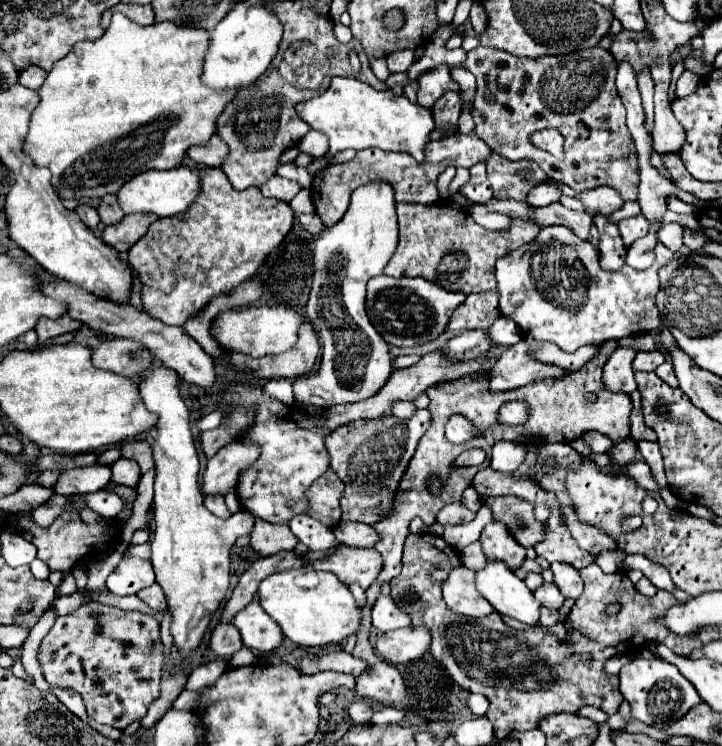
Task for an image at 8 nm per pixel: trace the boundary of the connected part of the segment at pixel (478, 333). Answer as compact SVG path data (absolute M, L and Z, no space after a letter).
M467 330L455 338L451 338L441 350L451 360L463 360L463 358L475 358L491 348L491 338L485 330Z

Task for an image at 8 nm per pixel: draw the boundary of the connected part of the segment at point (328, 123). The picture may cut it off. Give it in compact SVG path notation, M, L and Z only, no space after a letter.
M331 82L331 86L297 106L297 114L313 128L329 136L329 154L341 150L381 148L391 152L407 152L417 162L425 160L425 146L435 128L431 110L413 104L405 94L395 96L391 90L375 90L363 82Z

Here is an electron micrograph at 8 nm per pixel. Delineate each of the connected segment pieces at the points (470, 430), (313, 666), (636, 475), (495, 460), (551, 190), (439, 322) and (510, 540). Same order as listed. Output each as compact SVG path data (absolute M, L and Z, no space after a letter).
M451 416L449 422L447 422L447 428L445 428L447 440L453 440L453 442L459 440L459 444L471 440L471 438L475 436L475 432L477 432L477 430L475 430L475 428L471 426L471 422L469 422L467 418L463 418L463 416Z
M343 650L325 654L317 660L303 658L299 662L299 666L303 668L305 674L315 674L315 672L321 672L321 670L333 670L333 672L345 672L345 674L353 674L353 676L359 676L369 668L367 662L363 662L363 660L355 658L353 654L343 652Z
M631 462L628 466L620 467L618 465L612 465L609 467L598 467L597 470L602 473L623 473L623 476L635 480L635 484L643 490L649 490L649 492L657 492L657 484L651 476L651 470L647 466L647 462Z
M503 442L503 444L495 446L495 450L501 450L501 448L503 448L503 452L491 454L491 468L499 470L499 472L517 470L525 458L525 446L517 444L517 442Z
M551 182L551 184L539 184L539 186L535 186L529 192L527 202L531 206L547 206L551 202L559 202L561 196L563 196L563 192L561 192L561 188L555 182Z
M381 274L371 278L367 284L367 314L385 342L401 348L411 348L431 342L443 334L453 310L461 306L465 298L467 294L443 290L425 278L391 278Z
M493 520L489 526L483 528L479 538L487 562L505 562L509 570L521 568L525 560L525 548L515 542L515 538L505 530L505 526Z

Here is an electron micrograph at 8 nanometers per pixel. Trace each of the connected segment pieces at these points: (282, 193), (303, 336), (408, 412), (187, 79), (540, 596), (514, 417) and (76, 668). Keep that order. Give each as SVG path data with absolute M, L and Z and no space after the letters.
M277 174L261 186L261 194L263 194L263 196L279 198L279 200L285 200L285 202L291 202L291 198L293 198L299 190L301 190L301 184L299 184L299 182L281 178L281 176L277 176Z
M307 322L299 330L297 344L277 356L265 356L265 358L247 358L243 354L235 356L237 368L249 368L255 370L255 378L269 380L269 378L285 378L295 380L299 376L307 376L317 360L317 354L321 350L317 330Z
M399 402L399 404L393 406L393 414L395 414L397 418L411 418L415 410L417 410L417 408L415 408L413 402Z
M113 14L111 26L107 28L107 32L101 38L77 42L65 58L55 62L53 70L47 74L45 84L39 88L41 102L37 104L37 108L31 114L31 124L29 124L29 132L27 132L23 150L27 156L31 156L31 160L37 166L49 166L49 170L53 172L51 182L57 188L57 194L61 198L79 198L81 200L81 198L103 198L107 194L115 194L135 174L147 172L151 168L157 168L157 170L175 168L183 162L183 158L191 146L197 146L197 144L203 146L209 142L209 138L215 134L215 122L217 122L219 114L223 112L223 106L227 106L227 102L231 102L231 98L235 98L235 94L239 92L239 90L211 90L201 84L203 58L207 54L209 40L211 40L211 34L207 30L175 26L175 22L155 22L149 26L139 26L137 22L131 22L123 14Z
M543 584L537 592L535 592L535 598L543 604L543 606L547 606L547 608L551 608L551 610L559 610L561 606L563 606L563 598L561 598L561 592L559 592L559 588L555 586L555 584Z
M525 402L503 404L498 413L498 421L507 425L521 425L528 419L528 405Z
M89 602L67 616L59 616L55 626L43 638L37 660L43 670L43 678L51 686L71 688L81 694L89 718L109 724L113 728L125 730L131 722L141 720L151 702L159 698L161 690L161 664L163 664L163 644L159 636L159 622L141 612L125 612L121 608L105 606L99 602Z

